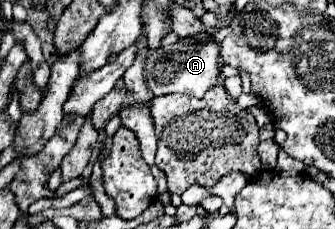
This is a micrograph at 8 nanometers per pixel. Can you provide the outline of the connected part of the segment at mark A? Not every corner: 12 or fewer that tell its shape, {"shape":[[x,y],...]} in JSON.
{"shape":[[206,34],[148,54],[154,96],[202,98],[218,82],[220,46]]}

